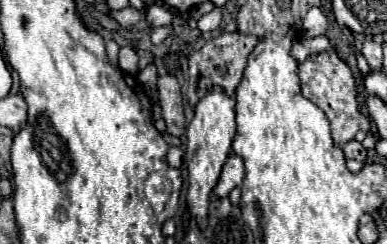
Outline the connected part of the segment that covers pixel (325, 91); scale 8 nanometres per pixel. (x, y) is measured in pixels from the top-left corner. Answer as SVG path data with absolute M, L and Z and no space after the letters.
M325 51L307 57L299 65L299 79L301 79L301 93L313 101L317 107L325 111L325 115L331 121L331 135L337 147L343 147L347 141L355 139L355 133L359 129L369 131L371 121L361 113L361 107L357 103L357 87L355 79L351 75L351 69L337 57L335 51Z

